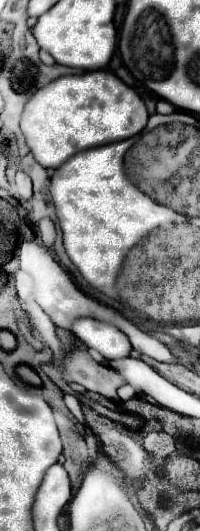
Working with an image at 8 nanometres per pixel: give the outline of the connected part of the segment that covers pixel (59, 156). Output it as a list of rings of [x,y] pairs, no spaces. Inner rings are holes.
[[[93,70],[61,76],[39,88],[25,104],[21,132],[35,160],[45,168],[59,168],[73,152],[117,142],[139,134],[147,126],[147,108],[141,96],[113,72]]]

